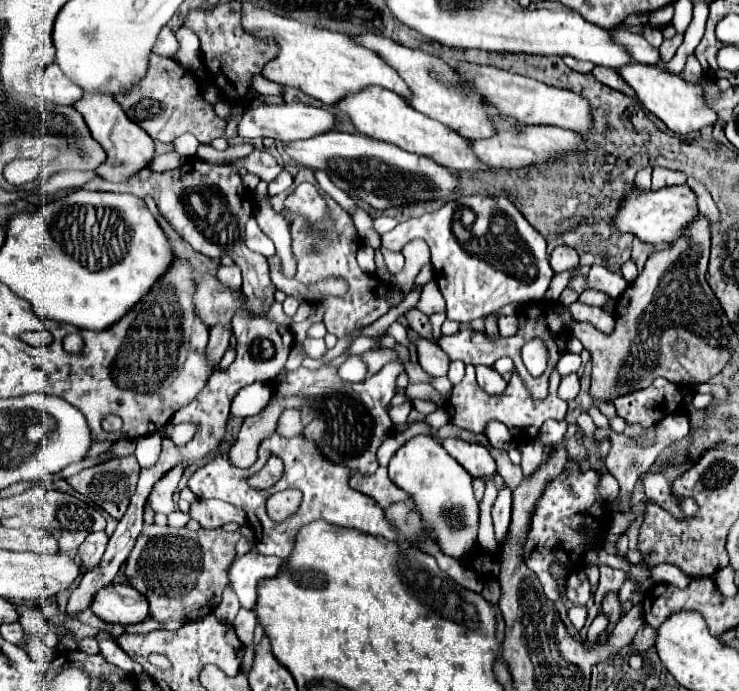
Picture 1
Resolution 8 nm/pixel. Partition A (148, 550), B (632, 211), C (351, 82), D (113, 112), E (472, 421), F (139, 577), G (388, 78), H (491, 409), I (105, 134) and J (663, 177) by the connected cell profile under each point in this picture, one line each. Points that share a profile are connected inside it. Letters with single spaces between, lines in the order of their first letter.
A F
B
C G
D I
E H
J

